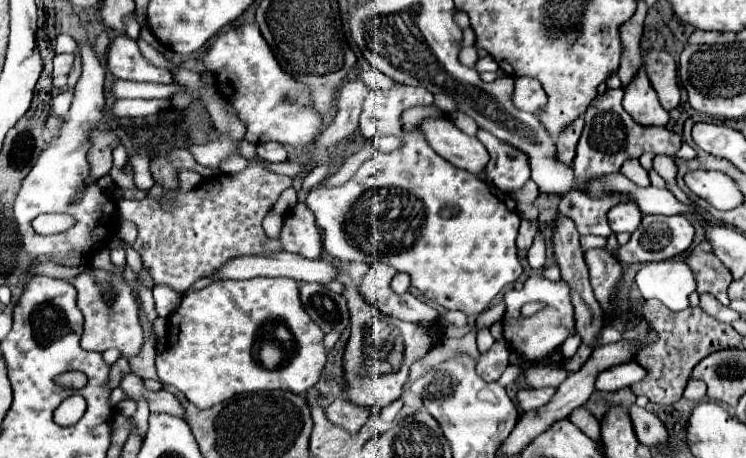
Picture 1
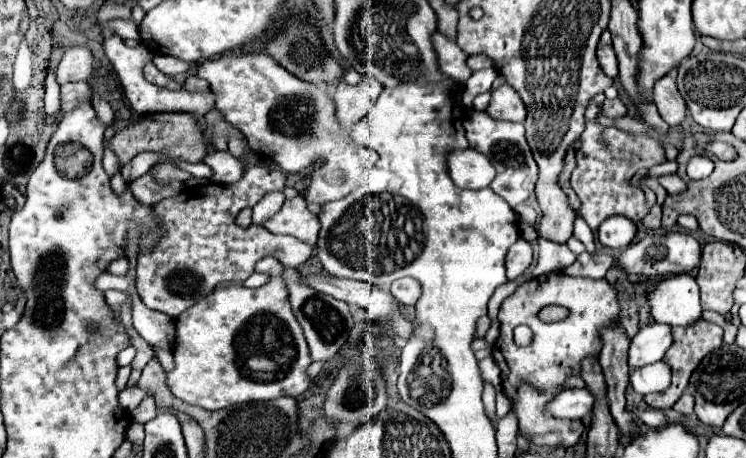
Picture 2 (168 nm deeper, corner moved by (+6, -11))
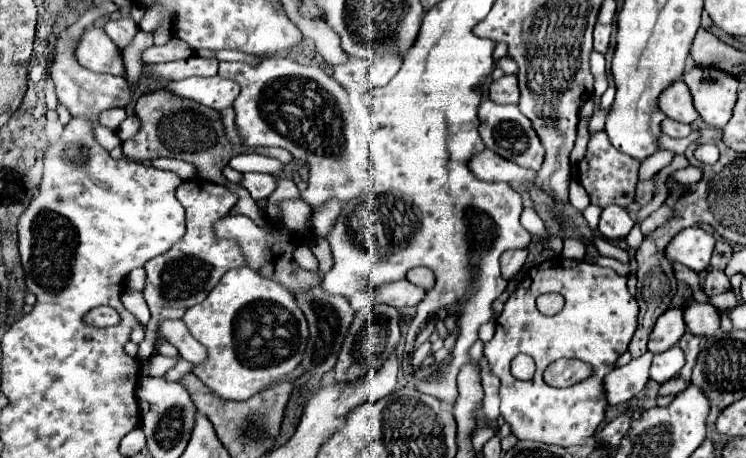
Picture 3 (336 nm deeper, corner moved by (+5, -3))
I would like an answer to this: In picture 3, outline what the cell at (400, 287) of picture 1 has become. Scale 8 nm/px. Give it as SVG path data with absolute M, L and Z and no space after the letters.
M414 267L412 271L408 271L406 279L408 279L410 283L416 283L416 285L424 287L424 289L432 289L434 283L436 283L434 271L428 269L428 267Z

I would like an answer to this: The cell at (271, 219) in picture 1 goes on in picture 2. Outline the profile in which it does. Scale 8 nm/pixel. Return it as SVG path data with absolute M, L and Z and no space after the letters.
M271 193L271 195L265 195L255 207L253 207L253 223L257 225L263 225L265 221L269 221L283 205L283 193Z

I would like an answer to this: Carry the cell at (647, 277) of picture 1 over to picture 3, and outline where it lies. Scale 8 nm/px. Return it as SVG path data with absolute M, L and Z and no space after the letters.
M706 303L684 305L684 319L688 323L688 329L698 337L714 337L720 329L718 309Z

